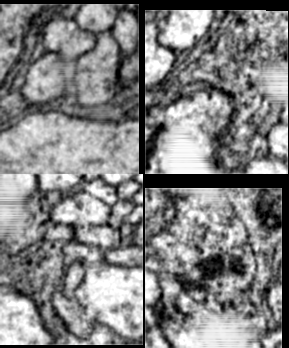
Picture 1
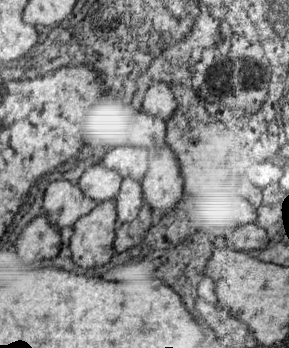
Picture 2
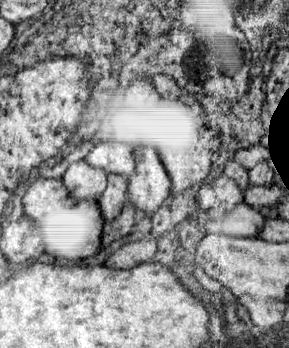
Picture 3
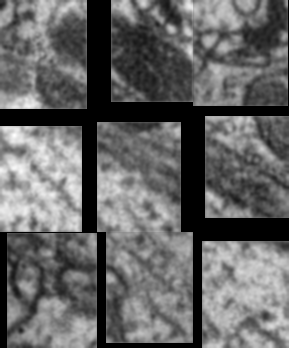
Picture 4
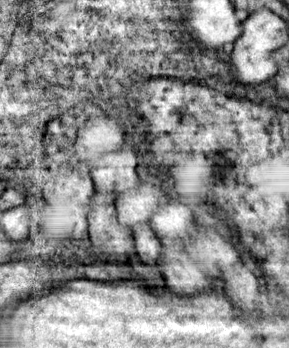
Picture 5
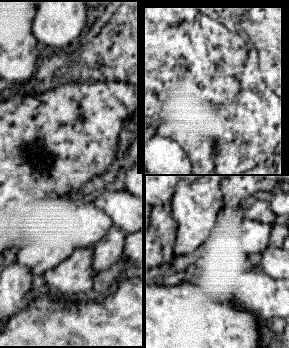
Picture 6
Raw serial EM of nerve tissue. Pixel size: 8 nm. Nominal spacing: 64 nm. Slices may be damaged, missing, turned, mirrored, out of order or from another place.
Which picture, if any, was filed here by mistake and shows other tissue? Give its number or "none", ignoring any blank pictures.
4

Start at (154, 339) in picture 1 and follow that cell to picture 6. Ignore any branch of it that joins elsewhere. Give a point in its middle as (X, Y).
(156, 248)

